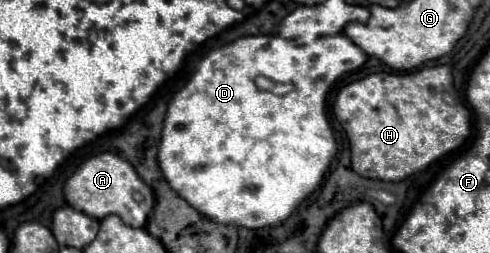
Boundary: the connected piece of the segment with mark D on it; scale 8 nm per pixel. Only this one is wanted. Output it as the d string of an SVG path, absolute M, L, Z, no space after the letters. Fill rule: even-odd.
M343 34L323 36L305 46L293 46L279 36L243 36L209 52L167 108L157 154L163 178L195 210L219 224L257 230L285 222L315 192L337 154L337 142L325 116L327 92L339 76L357 70L365 60L363 50ZM257 76L273 82L301 82L301 90L285 96L261 92L255 86Z

